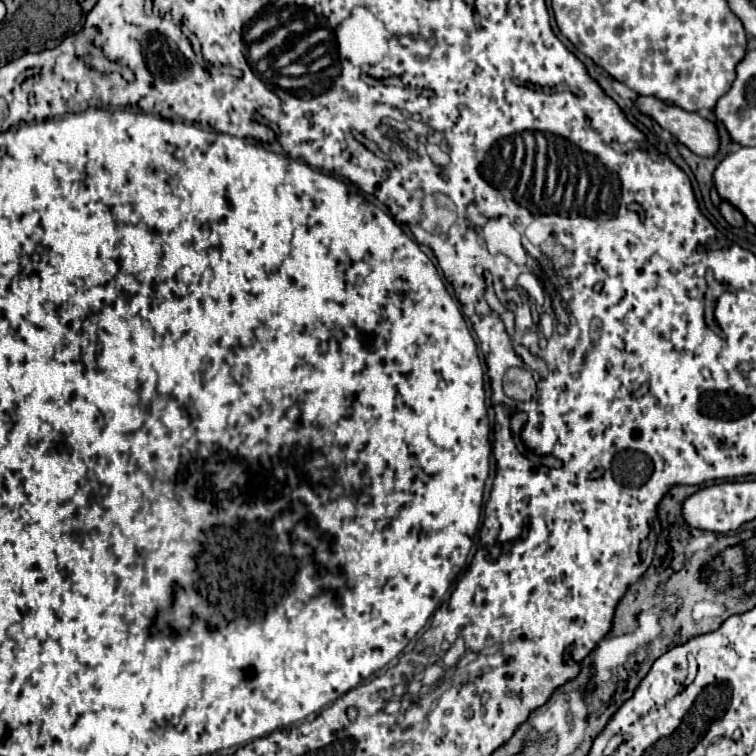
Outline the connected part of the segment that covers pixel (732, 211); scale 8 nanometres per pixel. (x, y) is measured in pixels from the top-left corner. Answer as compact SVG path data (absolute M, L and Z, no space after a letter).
M721 203L721 215L725 217L725 221L731 225L731 227L745 227L745 217L729 203Z

